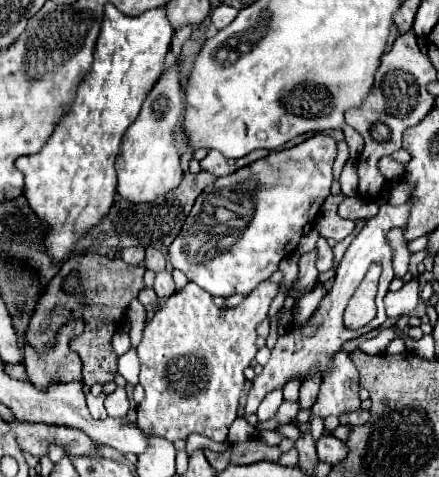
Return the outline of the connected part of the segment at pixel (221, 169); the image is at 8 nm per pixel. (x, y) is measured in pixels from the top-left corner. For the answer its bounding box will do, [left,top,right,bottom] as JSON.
[200,150,266,176]

